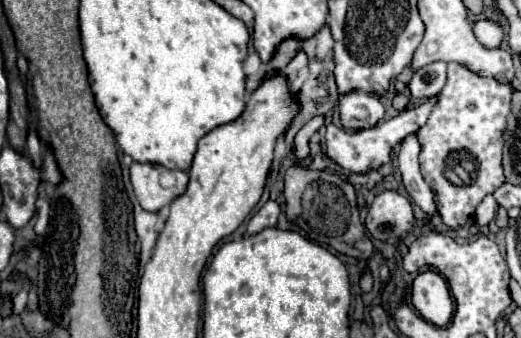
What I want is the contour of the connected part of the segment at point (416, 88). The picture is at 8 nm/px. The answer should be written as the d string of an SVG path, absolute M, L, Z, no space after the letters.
M434 62L414 72L408 88L412 92L412 98L422 100L436 96L444 88L444 82L446 82L446 64Z

